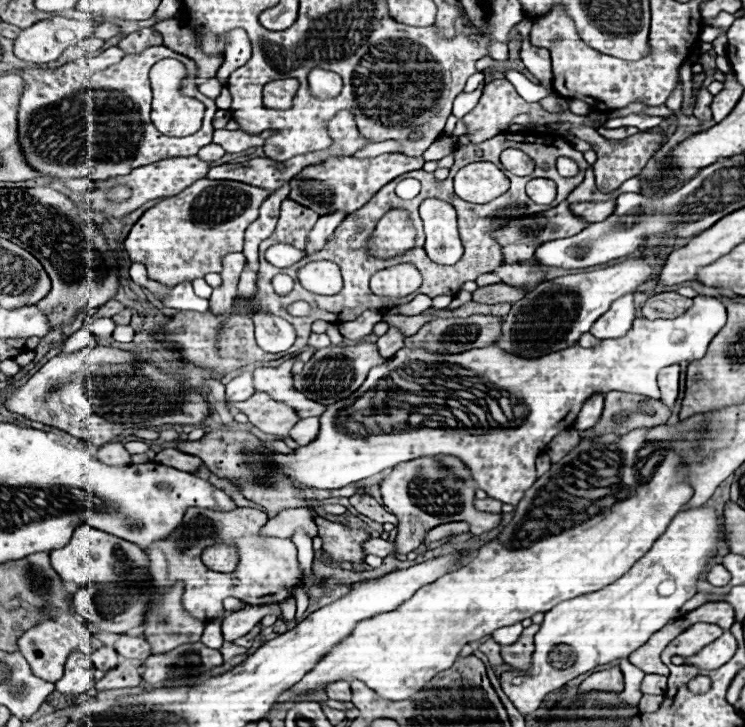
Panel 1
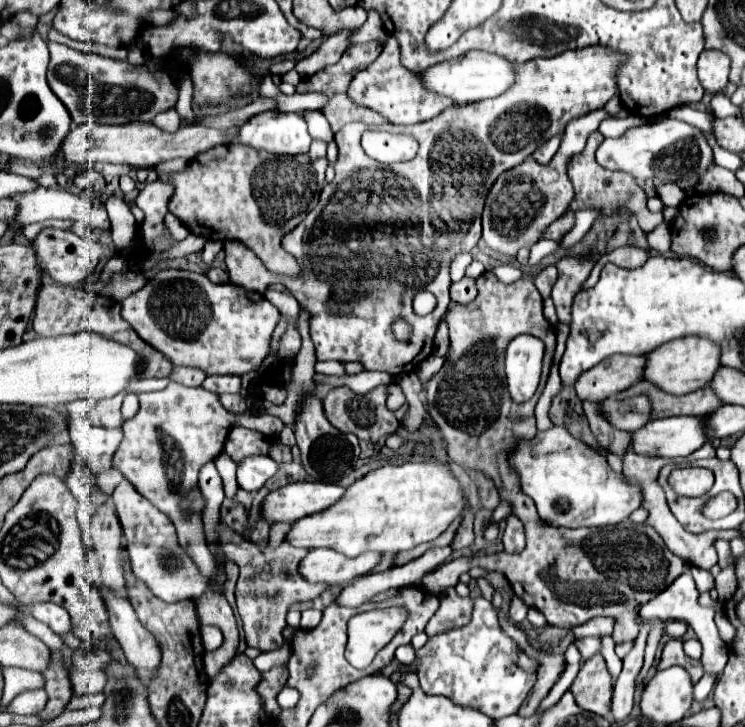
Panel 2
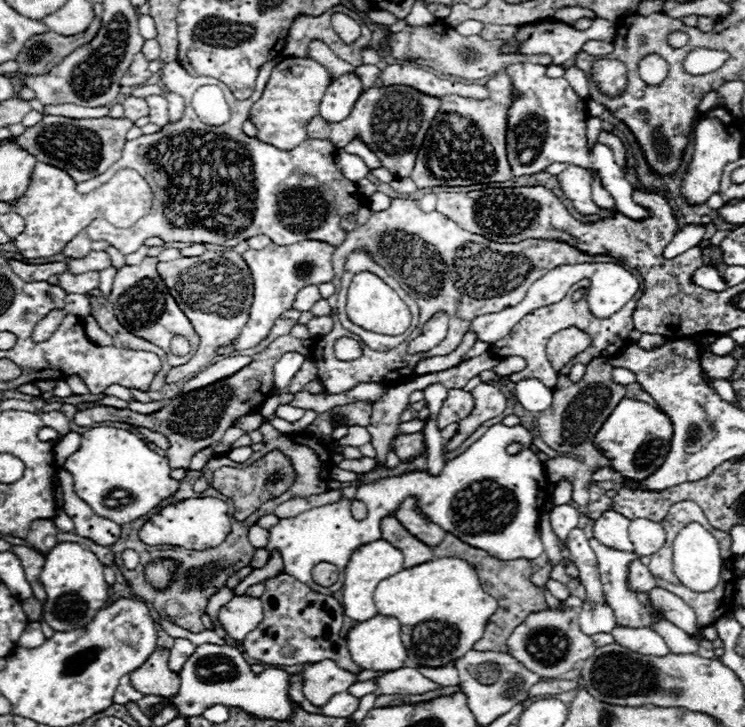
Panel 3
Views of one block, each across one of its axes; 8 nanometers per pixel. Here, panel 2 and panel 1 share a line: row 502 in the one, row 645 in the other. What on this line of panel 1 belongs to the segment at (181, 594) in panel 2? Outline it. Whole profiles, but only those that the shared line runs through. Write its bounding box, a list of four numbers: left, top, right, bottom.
[114,636,152,660]

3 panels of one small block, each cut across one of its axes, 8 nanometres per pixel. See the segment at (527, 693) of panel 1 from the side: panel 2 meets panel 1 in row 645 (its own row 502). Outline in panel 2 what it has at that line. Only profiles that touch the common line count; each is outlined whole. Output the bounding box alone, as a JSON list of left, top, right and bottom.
[514,426,642,526]

